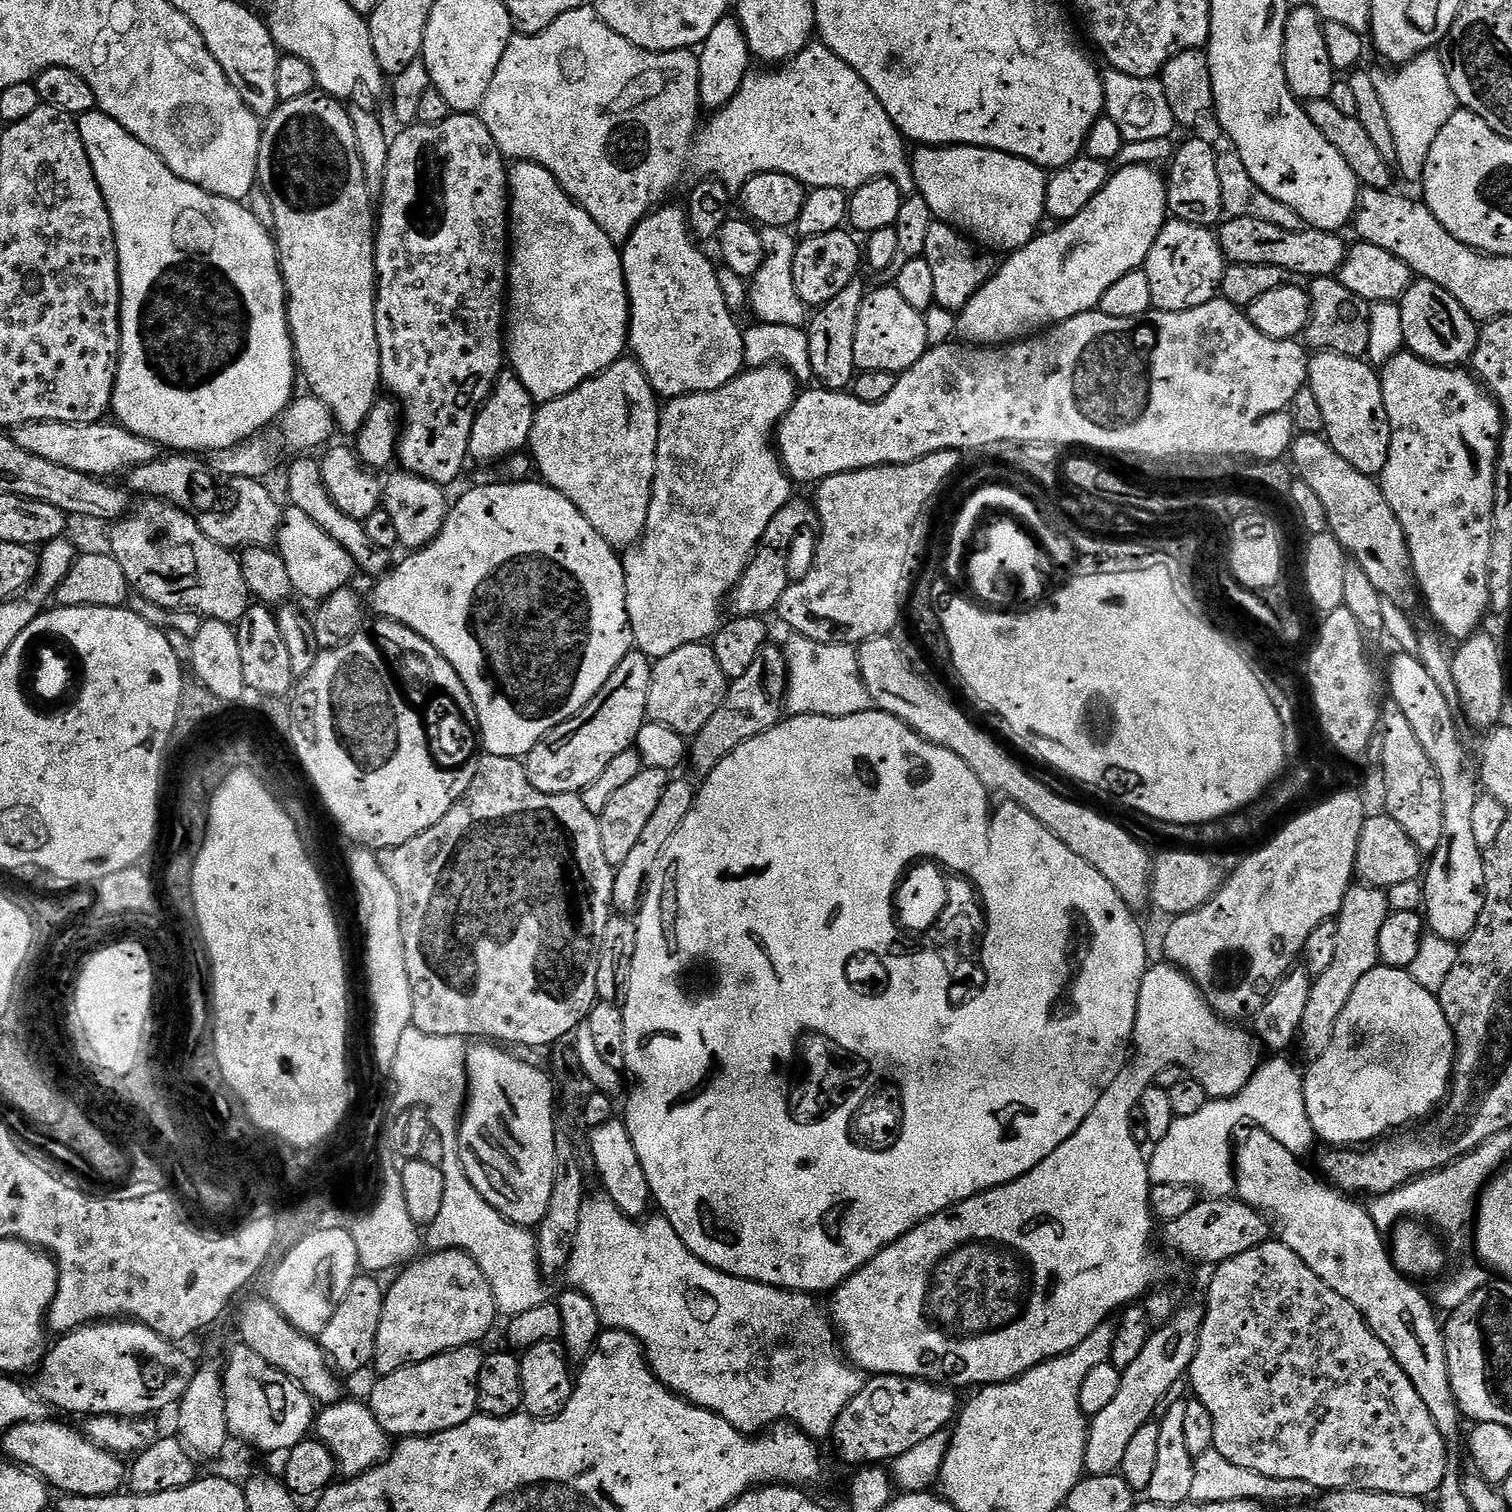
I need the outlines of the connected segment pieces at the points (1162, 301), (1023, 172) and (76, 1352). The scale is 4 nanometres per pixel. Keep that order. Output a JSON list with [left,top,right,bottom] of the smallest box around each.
[[1142,218,1225,312],[910,144,1049,254],[38,1318,197,1418]]

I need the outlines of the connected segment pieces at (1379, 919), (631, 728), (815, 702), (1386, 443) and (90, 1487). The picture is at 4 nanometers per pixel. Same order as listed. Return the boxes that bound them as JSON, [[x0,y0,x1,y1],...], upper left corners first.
[[1298,886,1390,1062],[526,652,653,796],[786,635,873,716],[1307,351,1392,478],[3,1421,126,1496]]

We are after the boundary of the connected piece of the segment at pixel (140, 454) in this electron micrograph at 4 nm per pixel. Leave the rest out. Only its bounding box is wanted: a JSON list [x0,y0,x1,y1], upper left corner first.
[11,422,158,478]

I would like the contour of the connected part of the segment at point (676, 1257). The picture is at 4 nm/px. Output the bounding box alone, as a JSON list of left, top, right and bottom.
[570,1195,866,1442]

